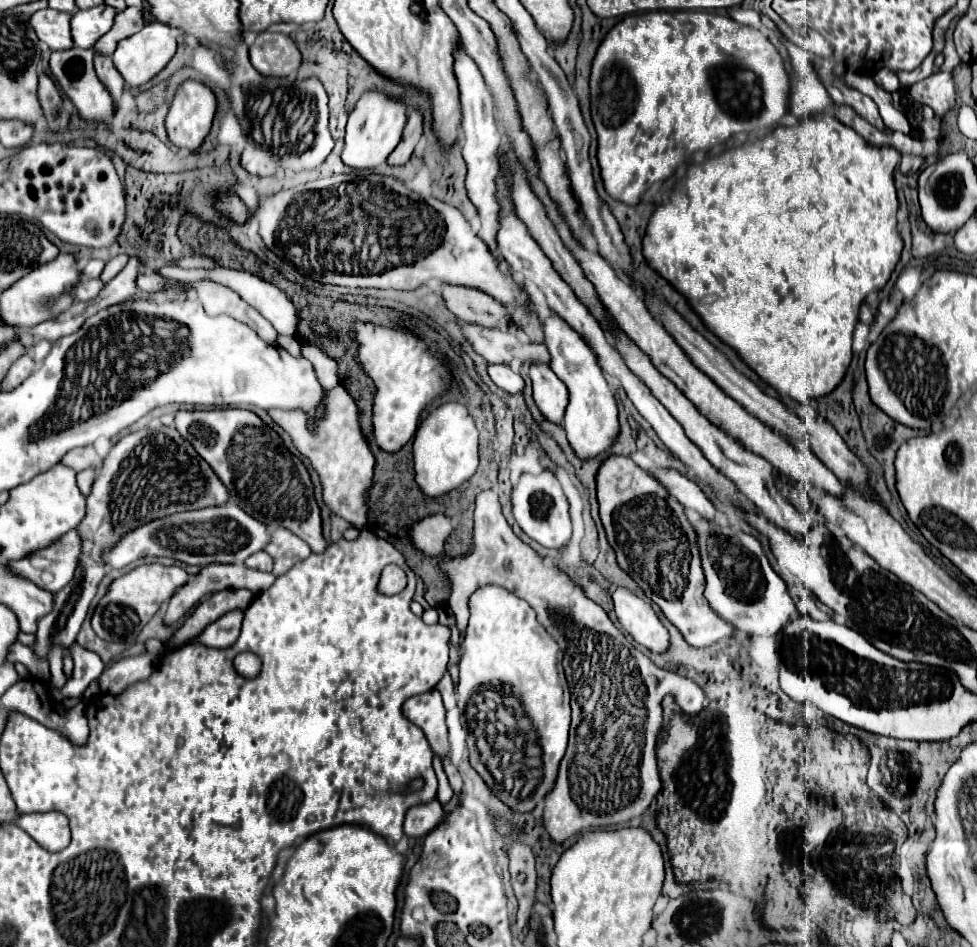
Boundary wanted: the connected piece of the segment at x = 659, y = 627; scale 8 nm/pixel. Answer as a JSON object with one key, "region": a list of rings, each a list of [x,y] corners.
{"region":[[[616,588],[612,600],[618,622],[638,644],[650,648],[652,652],[666,652],[668,630],[646,600],[638,598],[628,588]]]}

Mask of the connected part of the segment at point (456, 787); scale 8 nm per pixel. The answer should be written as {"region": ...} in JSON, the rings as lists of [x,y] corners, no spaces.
{"region":[[[444,760],[444,764],[446,764],[446,774],[448,774],[448,780],[450,780],[452,790],[454,792],[460,792],[462,790],[462,776],[460,776],[460,772],[452,766],[450,760]]]}

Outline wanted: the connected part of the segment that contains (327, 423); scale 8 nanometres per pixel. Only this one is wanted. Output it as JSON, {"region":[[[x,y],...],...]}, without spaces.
{"region":[[[338,384],[330,392],[326,392],[324,400],[324,414],[314,430],[310,428],[310,416],[304,410],[268,410],[268,416],[288,432],[292,438],[292,444],[300,450],[302,456],[306,456],[312,464],[312,468],[320,476],[322,484],[322,498],[324,504],[330,508],[332,514],[342,516],[344,520],[352,522],[356,528],[362,528],[366,524],[366,490],[370,488],[372,474],[374,474],[374,454],[370,452],[358,424],[358,408],[354,404],[354,398]]]}

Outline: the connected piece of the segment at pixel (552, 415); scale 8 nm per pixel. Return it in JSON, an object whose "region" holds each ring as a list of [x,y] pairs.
{"region":[[[530,372],[530,378],[532,378],[532,388],[534,388],[534,402],[540,408],[540,412],[552,424],[562,424],[569,401],[569,393],[565,384],[558,380],[558,376],[554,380],[554,374],[534,376]]]}

